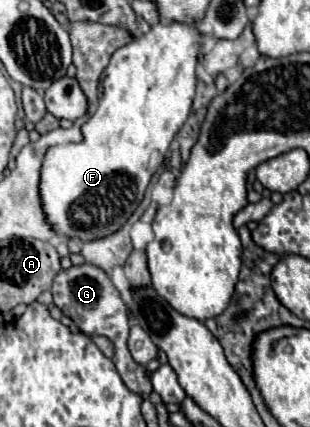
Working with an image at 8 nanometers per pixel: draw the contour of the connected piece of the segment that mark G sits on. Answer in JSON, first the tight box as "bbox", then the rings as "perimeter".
{"bbox":[51,263,151,395],"perimeter":[[[83,263],[83,265],[71,265],[69,269],[61,269],[51,285],[51,295],[53,295],[53,303],[63,311],[63,315],[69,315],[75,325],[79,327],[81,333],[93,337],[93,335],[101,335],[107,337],[113,345],[115,345],[115,353],[113,353],[113,363],[123,379],[123,383],[139,395],[149,395],[151,389],[151,381],[145,377],[145,369],[139,363],[133,361],[133,357],[129,355],[127,349],[127,335],[129,335],[129,315],[127,315],[127,305],[123,303],[119,291],[115,289],[115,285],[111,283],[109,275],[91,265],[91,263]]]}

